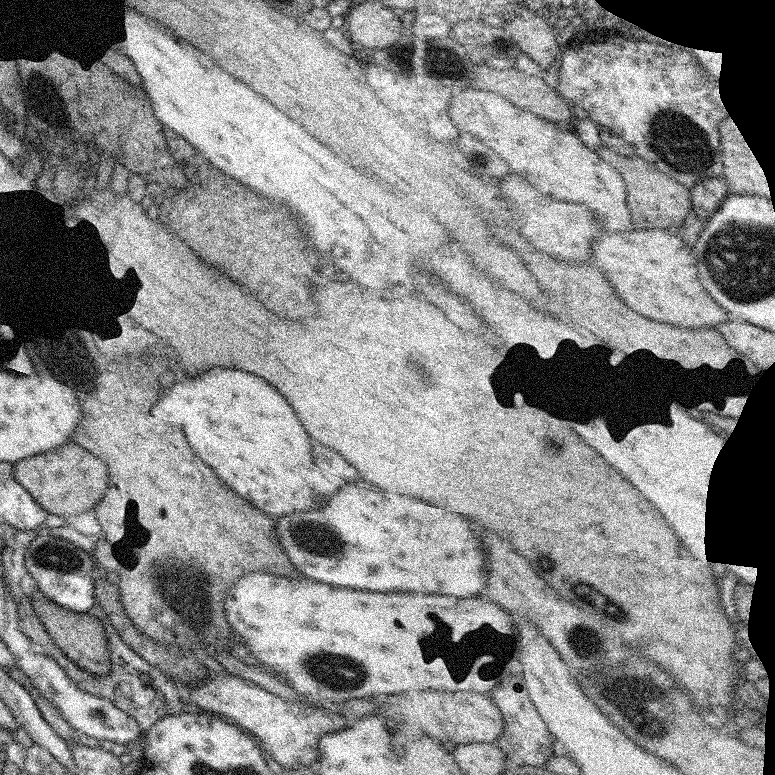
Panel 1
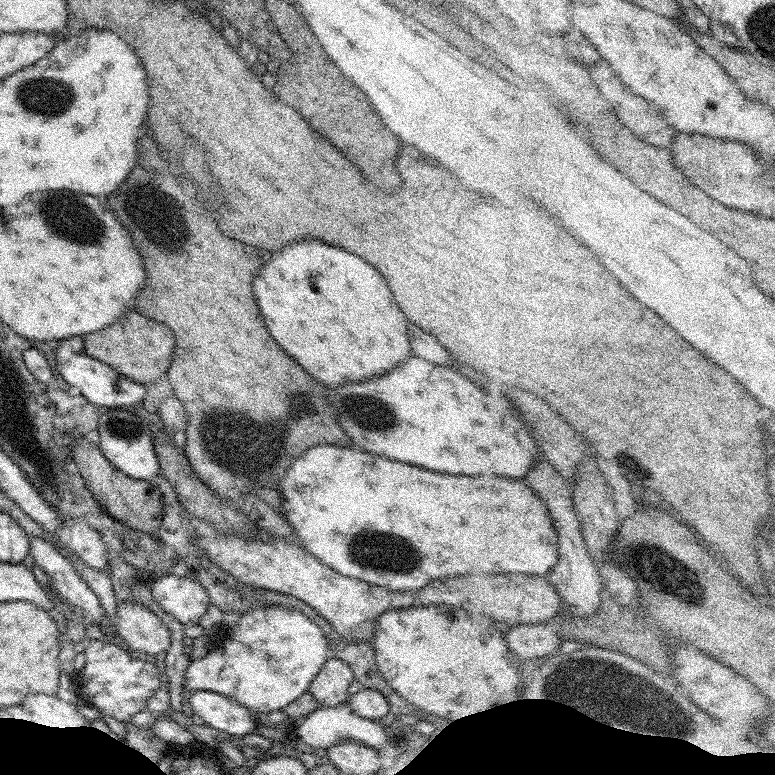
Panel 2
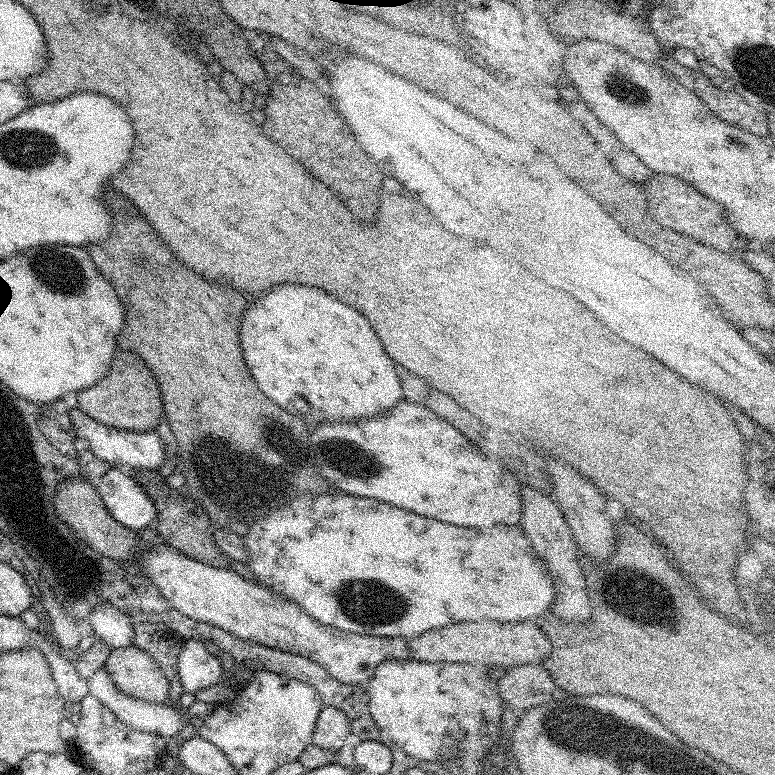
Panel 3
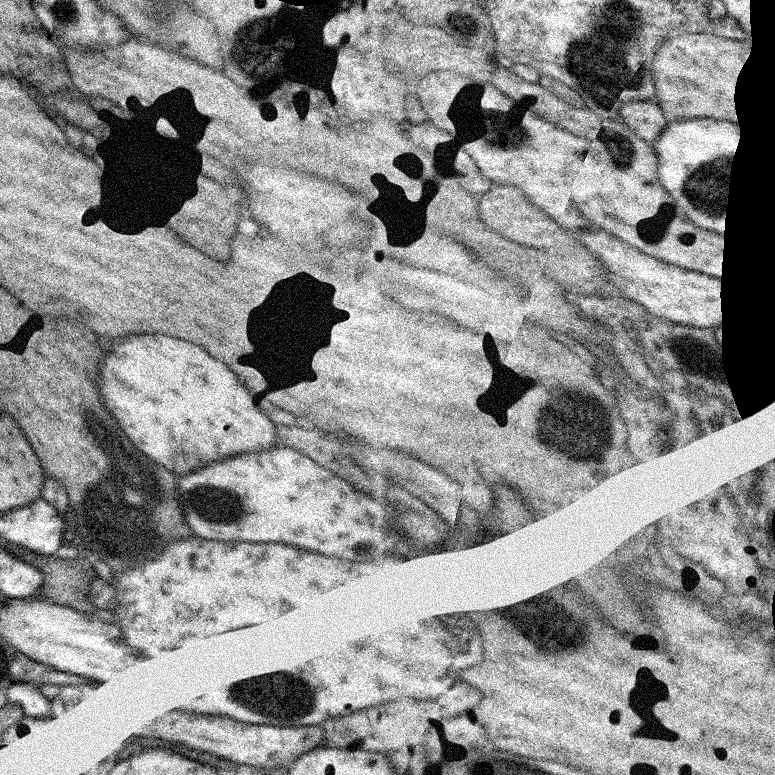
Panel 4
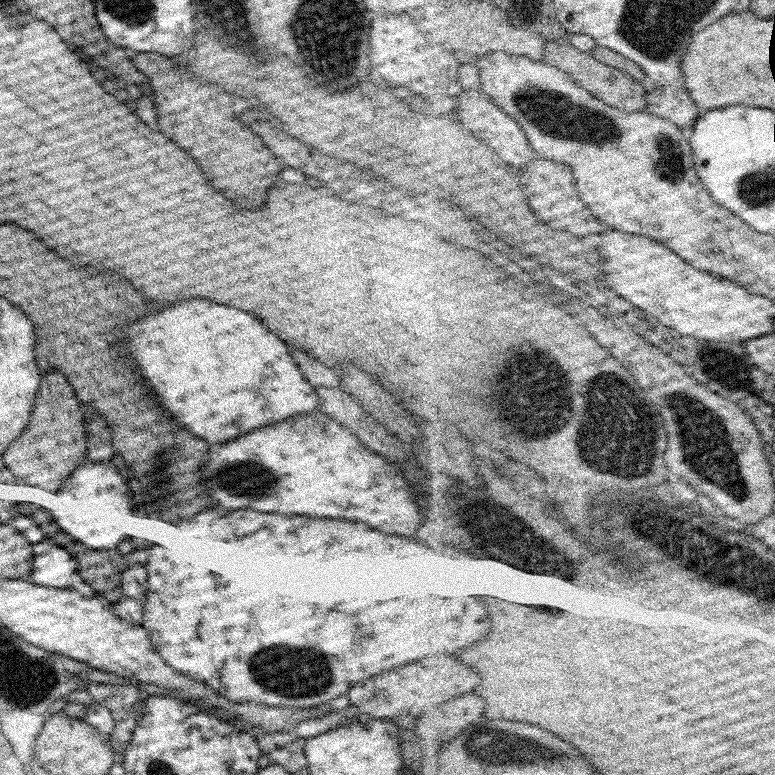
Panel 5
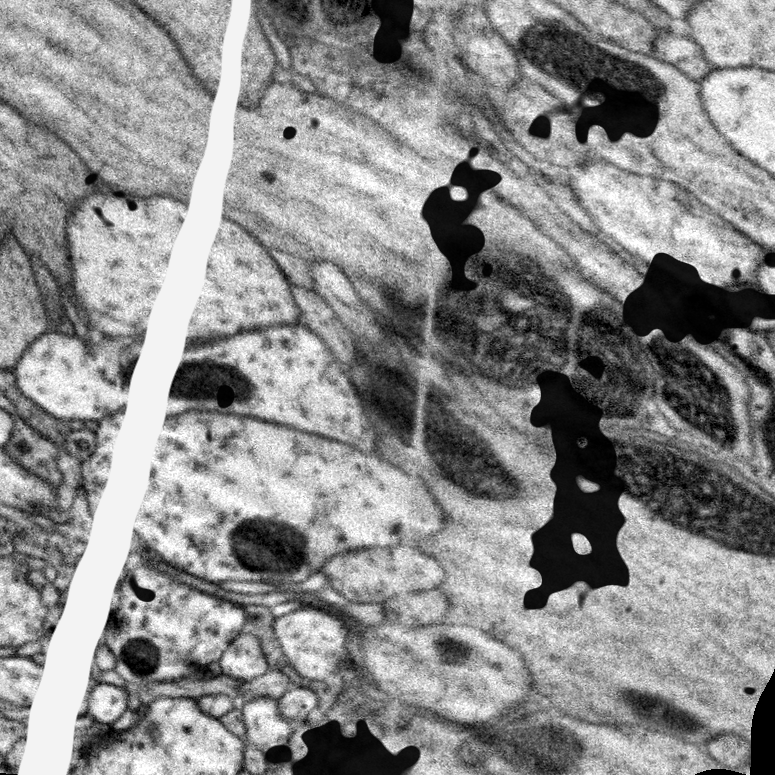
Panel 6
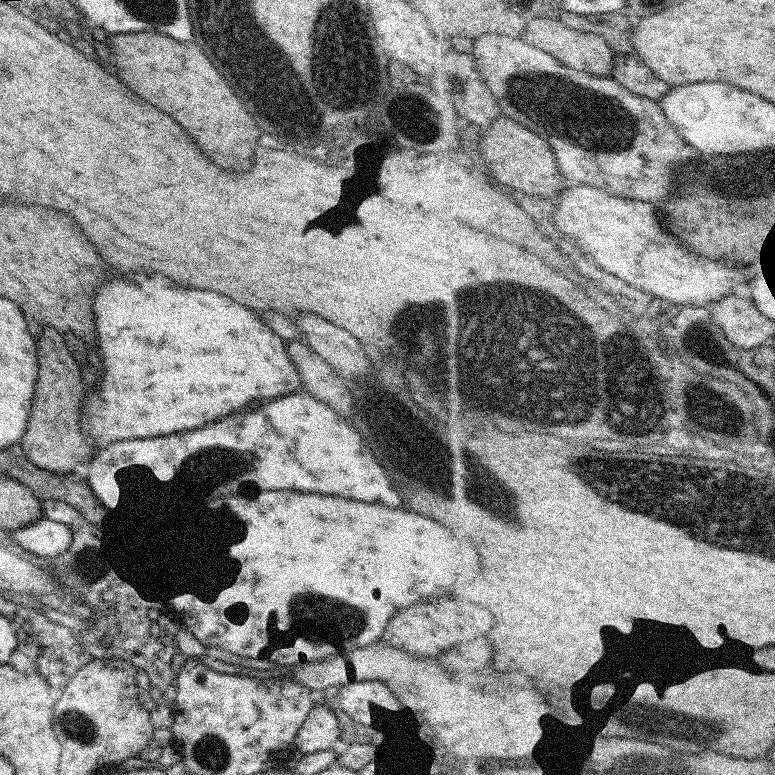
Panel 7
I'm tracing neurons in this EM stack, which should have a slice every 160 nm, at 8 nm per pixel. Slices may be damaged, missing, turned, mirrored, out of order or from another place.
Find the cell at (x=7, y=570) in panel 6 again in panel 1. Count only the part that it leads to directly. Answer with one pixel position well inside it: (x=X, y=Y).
(x=96, y=766)

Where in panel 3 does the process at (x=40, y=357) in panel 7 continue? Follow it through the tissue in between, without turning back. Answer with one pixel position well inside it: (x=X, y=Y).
(x=129, y=399)

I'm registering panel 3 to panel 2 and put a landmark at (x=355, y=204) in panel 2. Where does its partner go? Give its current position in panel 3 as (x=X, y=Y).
(x=351, y=257)

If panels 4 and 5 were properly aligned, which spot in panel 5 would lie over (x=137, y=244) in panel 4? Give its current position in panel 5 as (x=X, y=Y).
(x=198, y=218)

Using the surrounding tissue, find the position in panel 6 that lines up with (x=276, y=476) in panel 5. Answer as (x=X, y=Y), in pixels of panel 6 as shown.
(x=268, y=387)

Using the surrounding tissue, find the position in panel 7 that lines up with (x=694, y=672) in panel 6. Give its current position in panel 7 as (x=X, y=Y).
(x=754, y=690)

